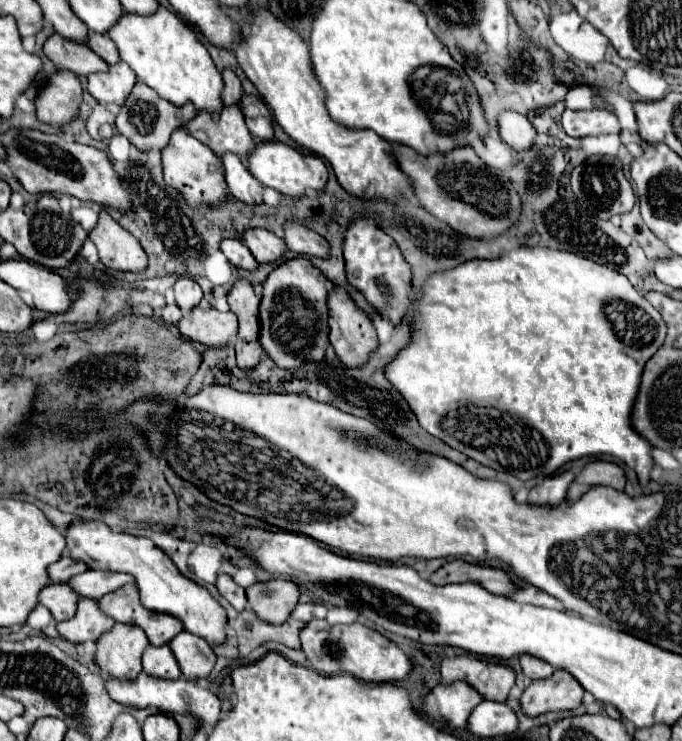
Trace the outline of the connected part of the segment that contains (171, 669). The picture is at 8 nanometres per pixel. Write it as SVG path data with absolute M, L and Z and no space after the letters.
M148 644L142 662L144 662L144 670L150 676L168 678L168 680L178 680L182 676L180 668L178 668L178 662L174 660L174 654L170 652L168 644L164 644L164 646Z

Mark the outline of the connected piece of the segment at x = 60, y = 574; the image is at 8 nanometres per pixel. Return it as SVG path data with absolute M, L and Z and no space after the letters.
M62 556L58 562L54 562L48 568L50 574L50 582L68 582L72 576L86 572L86 564L78 562L78 560L70 560L70 556Z

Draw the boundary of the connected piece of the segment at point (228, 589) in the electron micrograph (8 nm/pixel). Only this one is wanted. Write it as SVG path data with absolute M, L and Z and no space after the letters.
M220 574L218 576L218 582L216 582L216 588L218 588L218 592L238 610L238 612L242 612L244 608L246 608L246 594L244 594L244 588L240 588L234 580L232 580L232 576L228 576L228 574Z

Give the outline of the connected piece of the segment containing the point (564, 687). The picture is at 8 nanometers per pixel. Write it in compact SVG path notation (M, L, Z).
M556 670L550 680L534 680L520 698L526 716L538 716L554 710L576 710L584 688L566 670Z

